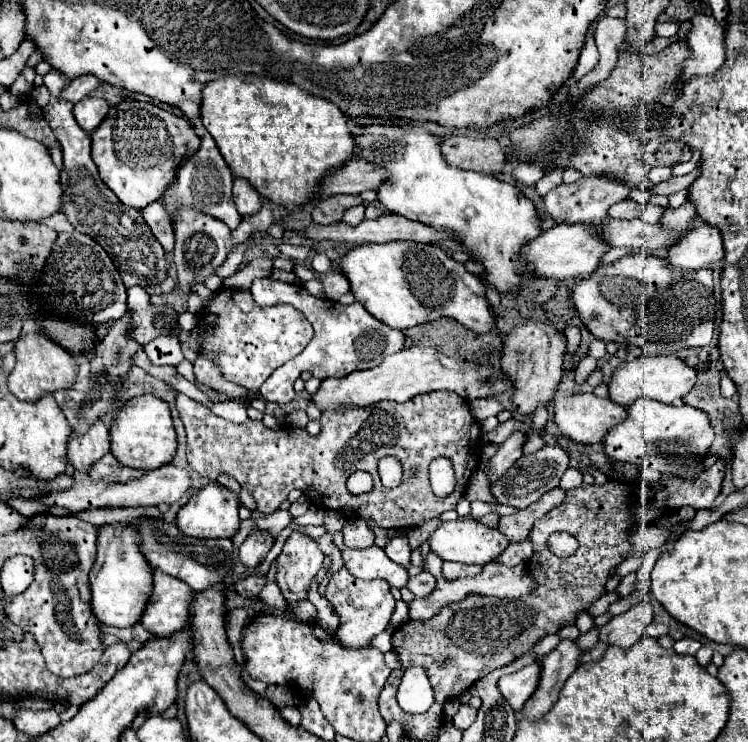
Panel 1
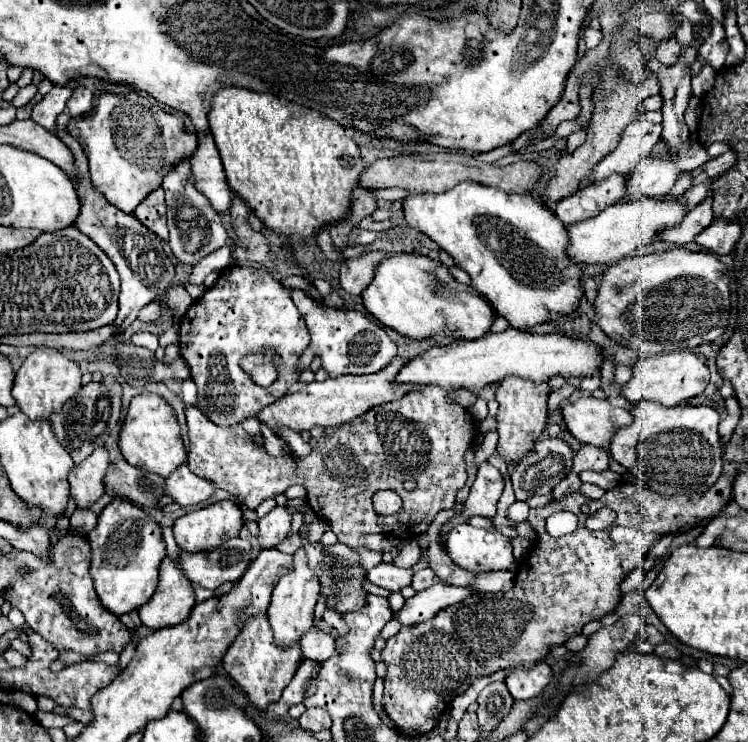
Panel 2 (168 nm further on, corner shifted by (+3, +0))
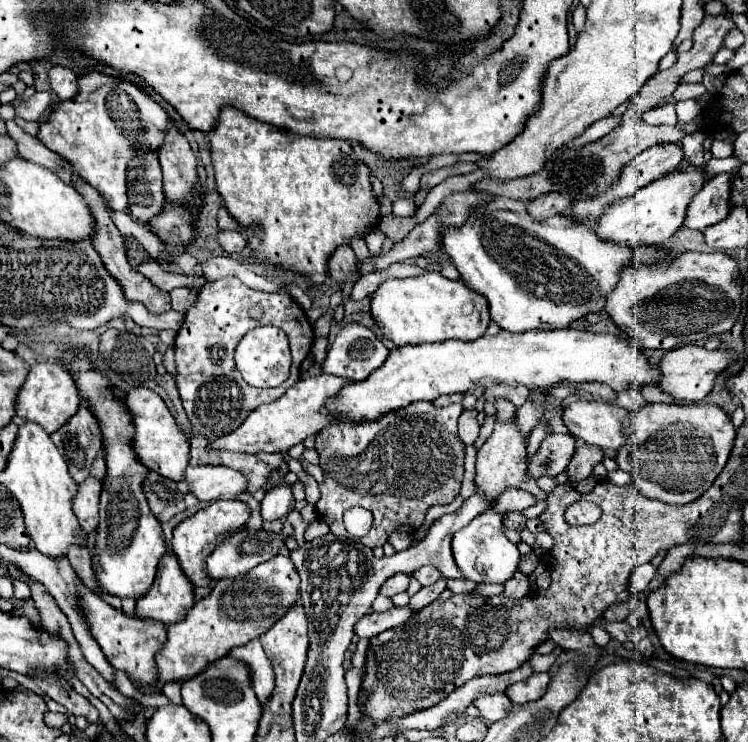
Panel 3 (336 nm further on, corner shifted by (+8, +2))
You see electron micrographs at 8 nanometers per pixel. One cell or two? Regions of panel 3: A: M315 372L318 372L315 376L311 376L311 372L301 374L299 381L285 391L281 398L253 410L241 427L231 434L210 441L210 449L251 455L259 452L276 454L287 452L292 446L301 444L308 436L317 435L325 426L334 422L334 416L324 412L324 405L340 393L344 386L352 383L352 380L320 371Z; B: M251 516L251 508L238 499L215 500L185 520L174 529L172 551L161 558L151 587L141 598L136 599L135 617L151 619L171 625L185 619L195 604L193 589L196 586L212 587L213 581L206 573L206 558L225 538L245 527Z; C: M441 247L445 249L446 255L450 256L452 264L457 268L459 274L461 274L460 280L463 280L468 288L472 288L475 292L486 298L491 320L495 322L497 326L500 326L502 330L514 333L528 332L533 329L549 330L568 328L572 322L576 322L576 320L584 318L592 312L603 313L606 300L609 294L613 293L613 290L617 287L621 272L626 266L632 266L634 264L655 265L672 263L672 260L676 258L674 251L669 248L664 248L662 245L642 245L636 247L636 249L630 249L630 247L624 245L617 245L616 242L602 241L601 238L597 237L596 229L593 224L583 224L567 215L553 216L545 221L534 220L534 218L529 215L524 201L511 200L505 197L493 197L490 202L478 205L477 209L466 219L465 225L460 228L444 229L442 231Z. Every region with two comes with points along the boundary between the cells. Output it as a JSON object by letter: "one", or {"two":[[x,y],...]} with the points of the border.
{"A":"one","B":{"two":[[172,550],[178,559],[184,575],[194,586]]},"C":"one"}

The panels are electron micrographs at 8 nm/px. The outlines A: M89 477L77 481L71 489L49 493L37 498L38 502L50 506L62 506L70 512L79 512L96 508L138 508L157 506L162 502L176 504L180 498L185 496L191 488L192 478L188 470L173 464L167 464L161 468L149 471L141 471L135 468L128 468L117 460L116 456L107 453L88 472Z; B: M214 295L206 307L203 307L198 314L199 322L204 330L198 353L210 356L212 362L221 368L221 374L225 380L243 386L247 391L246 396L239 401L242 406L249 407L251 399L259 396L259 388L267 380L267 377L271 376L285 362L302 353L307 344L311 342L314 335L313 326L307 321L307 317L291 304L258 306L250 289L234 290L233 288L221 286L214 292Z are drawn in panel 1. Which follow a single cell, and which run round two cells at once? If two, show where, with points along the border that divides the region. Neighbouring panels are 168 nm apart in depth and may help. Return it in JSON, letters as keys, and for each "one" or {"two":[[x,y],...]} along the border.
{"A":{"two":[[145,471],[139,478],[125,482],[106,483],[89,477]]},"B":"one"}

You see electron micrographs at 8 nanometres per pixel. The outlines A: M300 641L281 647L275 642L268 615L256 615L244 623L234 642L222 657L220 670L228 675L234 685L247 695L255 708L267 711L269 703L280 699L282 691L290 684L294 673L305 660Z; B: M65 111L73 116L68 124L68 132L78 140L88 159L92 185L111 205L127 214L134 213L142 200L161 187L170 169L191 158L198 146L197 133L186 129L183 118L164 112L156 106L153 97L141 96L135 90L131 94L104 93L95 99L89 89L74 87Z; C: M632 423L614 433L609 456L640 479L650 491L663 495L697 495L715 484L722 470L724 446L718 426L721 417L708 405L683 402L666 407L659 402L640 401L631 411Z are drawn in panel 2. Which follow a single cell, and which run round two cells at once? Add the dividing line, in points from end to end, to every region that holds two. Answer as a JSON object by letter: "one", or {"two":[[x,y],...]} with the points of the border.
{"A":"one","B":{"two":[[95,99],[89,111],[77,118],[73,117]]},"C":"one"}

